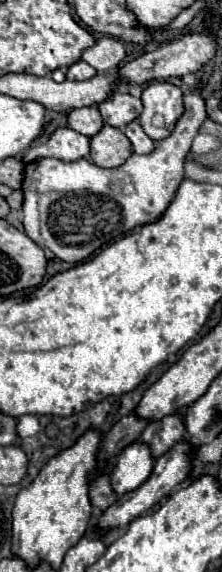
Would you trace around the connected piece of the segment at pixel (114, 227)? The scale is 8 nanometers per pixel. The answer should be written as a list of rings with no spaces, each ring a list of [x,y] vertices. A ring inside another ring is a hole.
[[[198,90],[184,96],[184,106],[186,110],[168,138],[160,140],[146,156],[132,154],[118,168],[98,168],[86,158],[74,162],[42,158],[26,164],[22,182],[24,232],[40,248],[48,248],[64,262],[74,264],[86,260],[100,246],[120,238],[124,232],[156,220],[166,210],[184,180],[186,154],[190,152],[200,124],[206,120],[204,100]],[[63,196],[66,196],[66,222],[58,220],[58,214],[64,210],[64,204],[60,202],[64,200]]]

